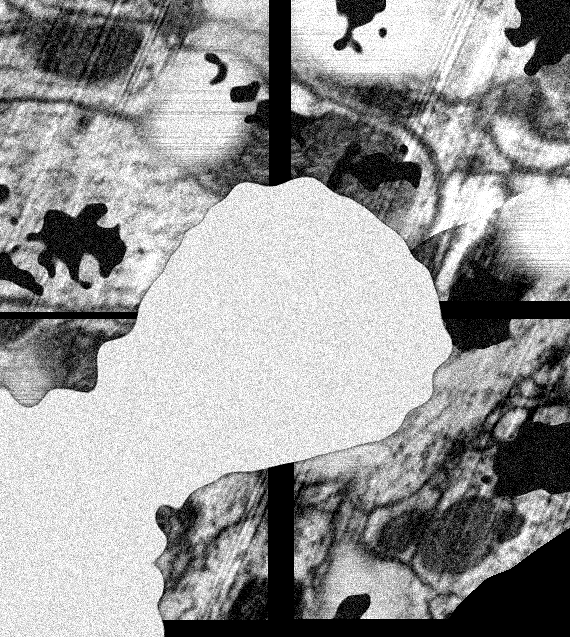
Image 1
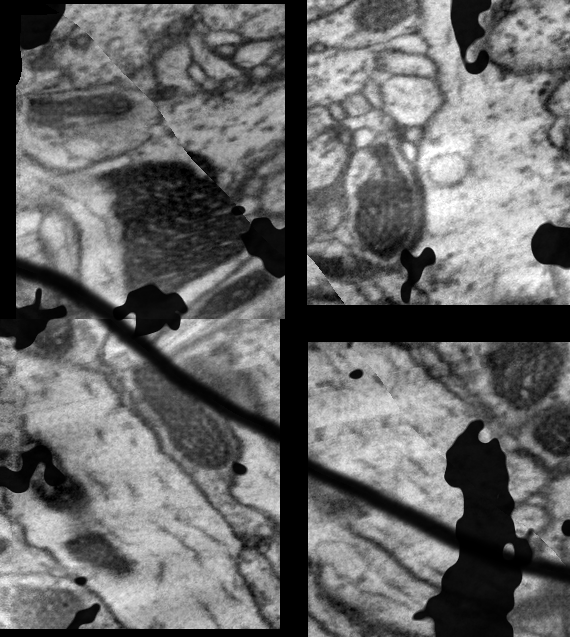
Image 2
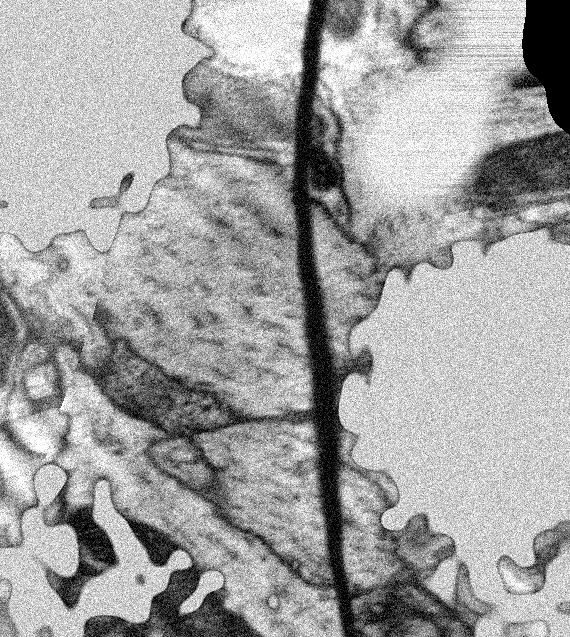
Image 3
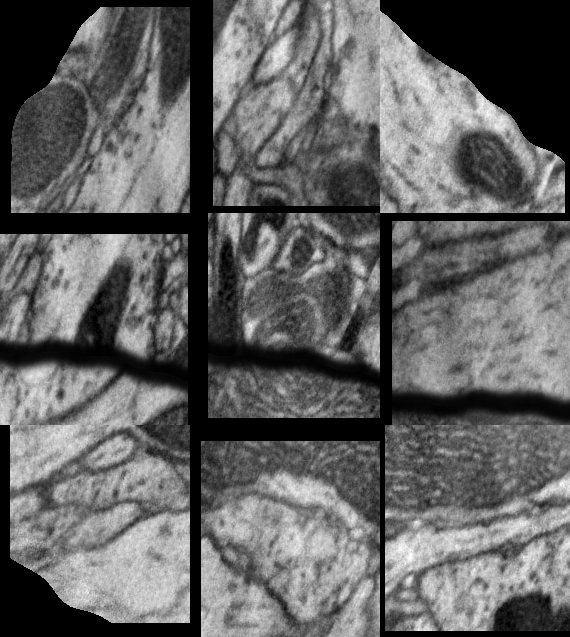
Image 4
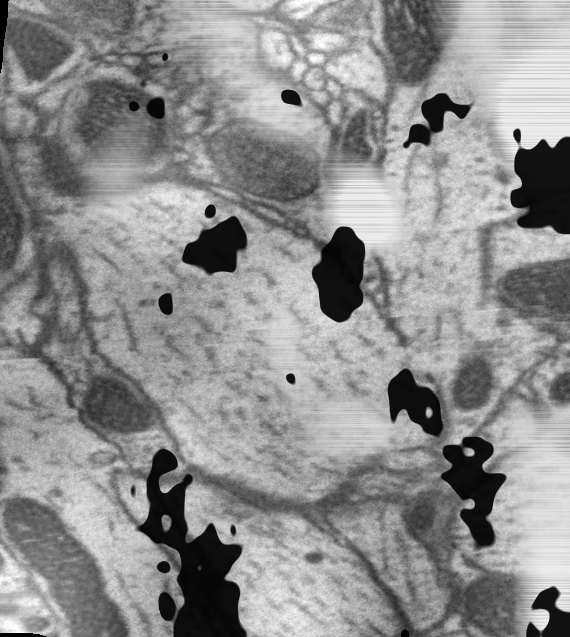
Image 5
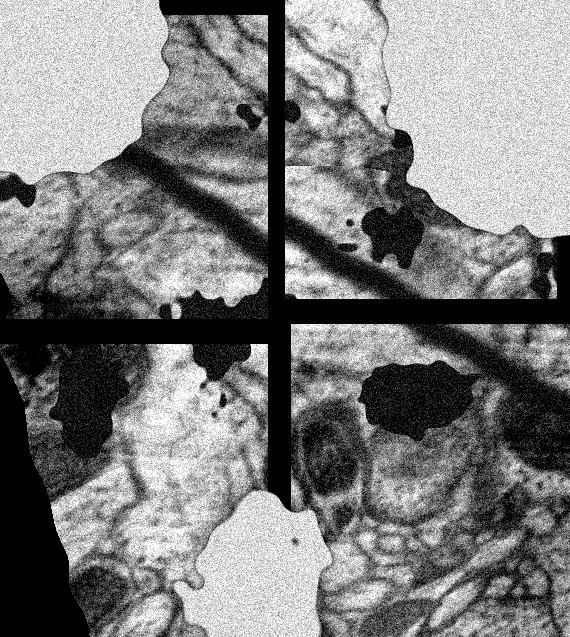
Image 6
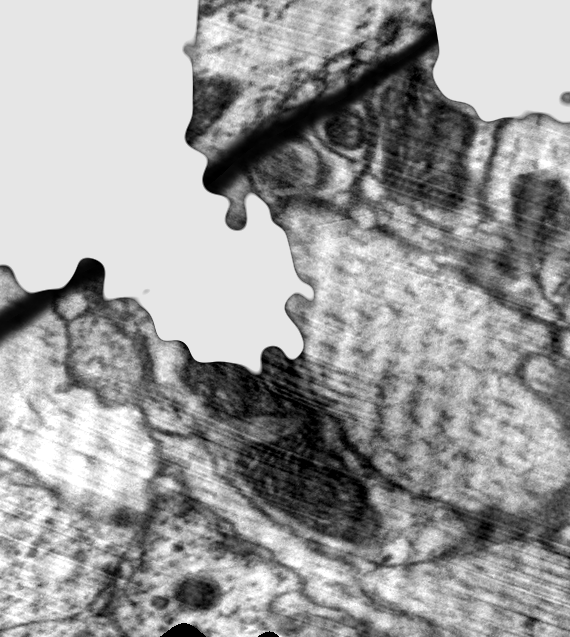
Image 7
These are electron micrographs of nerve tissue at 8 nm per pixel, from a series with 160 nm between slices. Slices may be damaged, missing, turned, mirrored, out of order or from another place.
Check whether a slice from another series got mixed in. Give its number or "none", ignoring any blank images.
none

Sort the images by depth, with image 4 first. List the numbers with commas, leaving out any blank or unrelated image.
4, 7, 1, 2, 6, 5, 3

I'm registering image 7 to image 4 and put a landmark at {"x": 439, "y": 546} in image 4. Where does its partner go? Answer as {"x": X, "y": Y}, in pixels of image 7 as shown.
{"x": 200, "y": 480}

